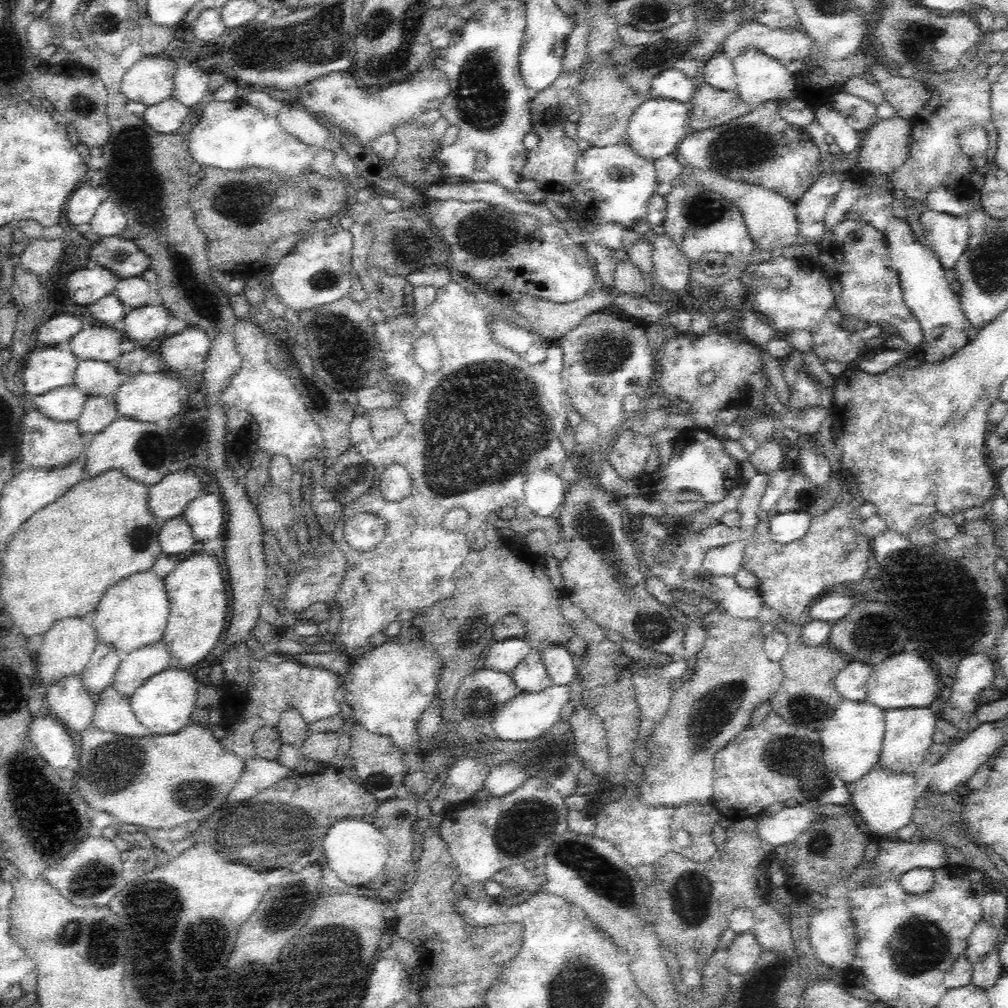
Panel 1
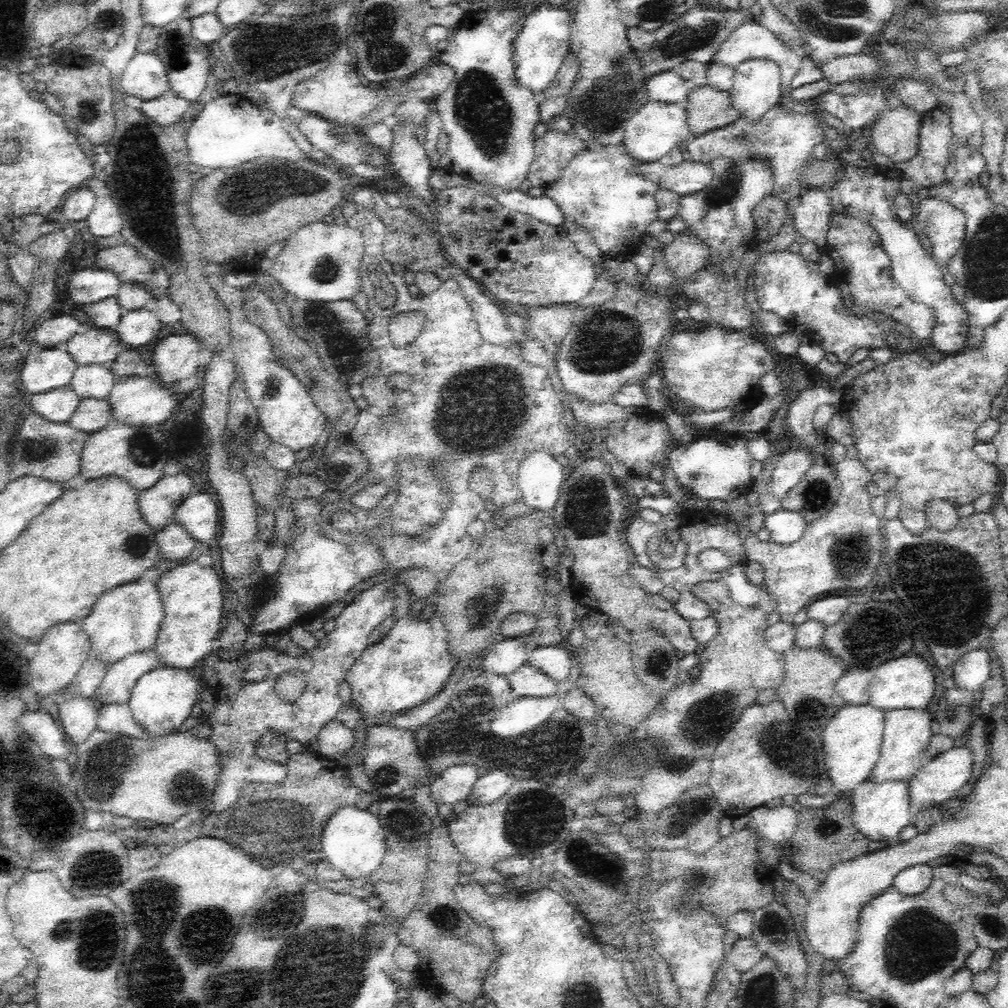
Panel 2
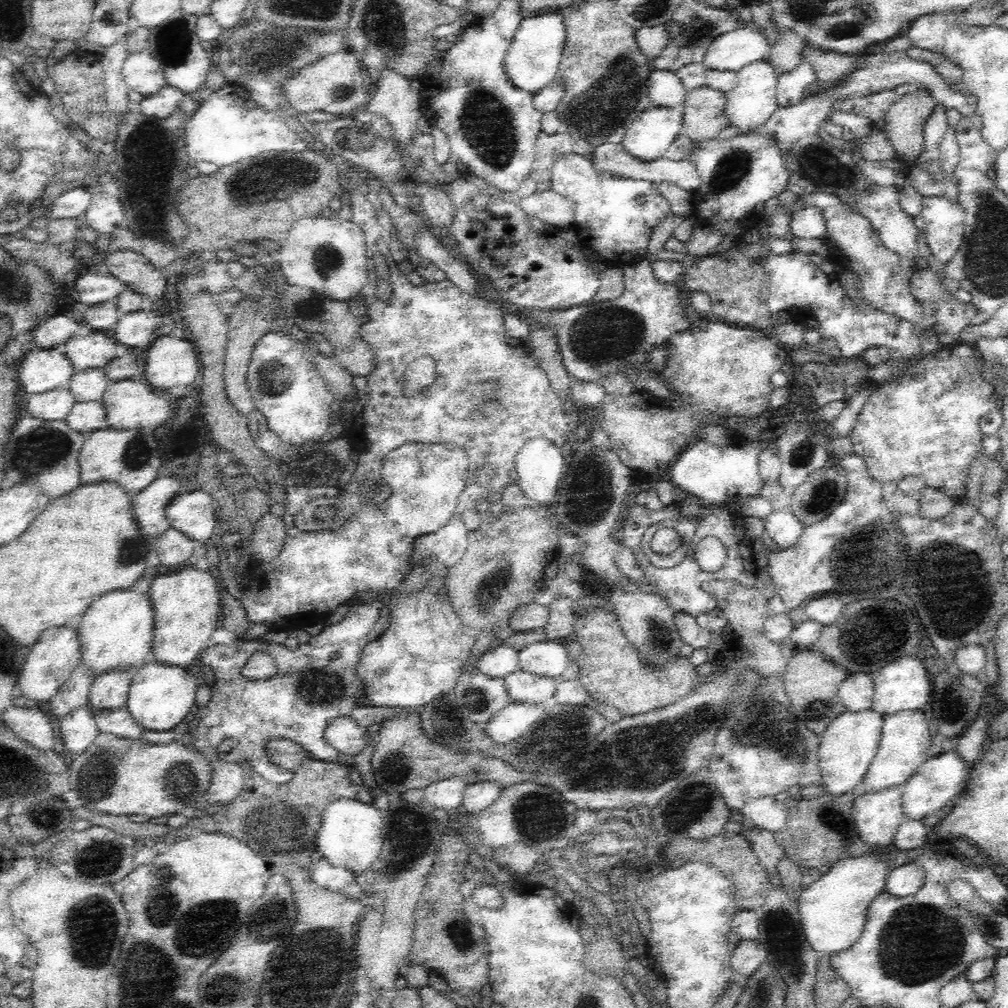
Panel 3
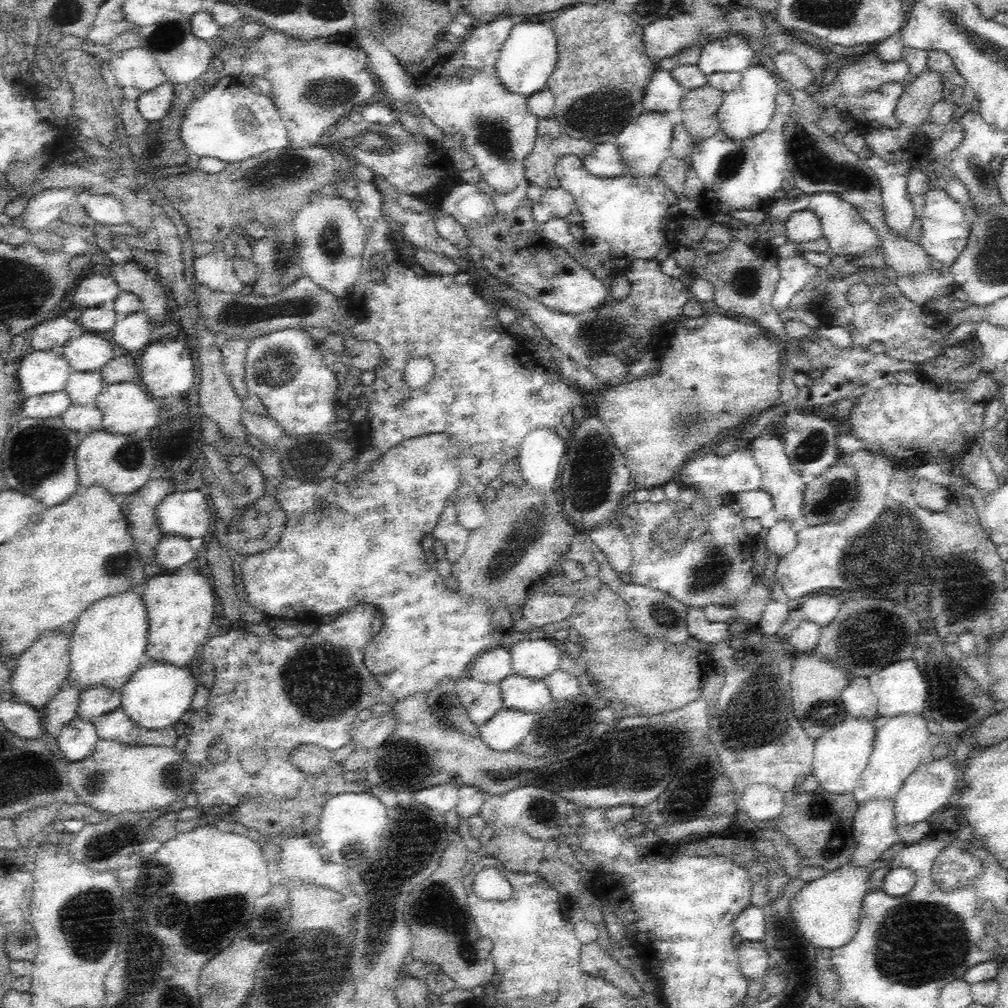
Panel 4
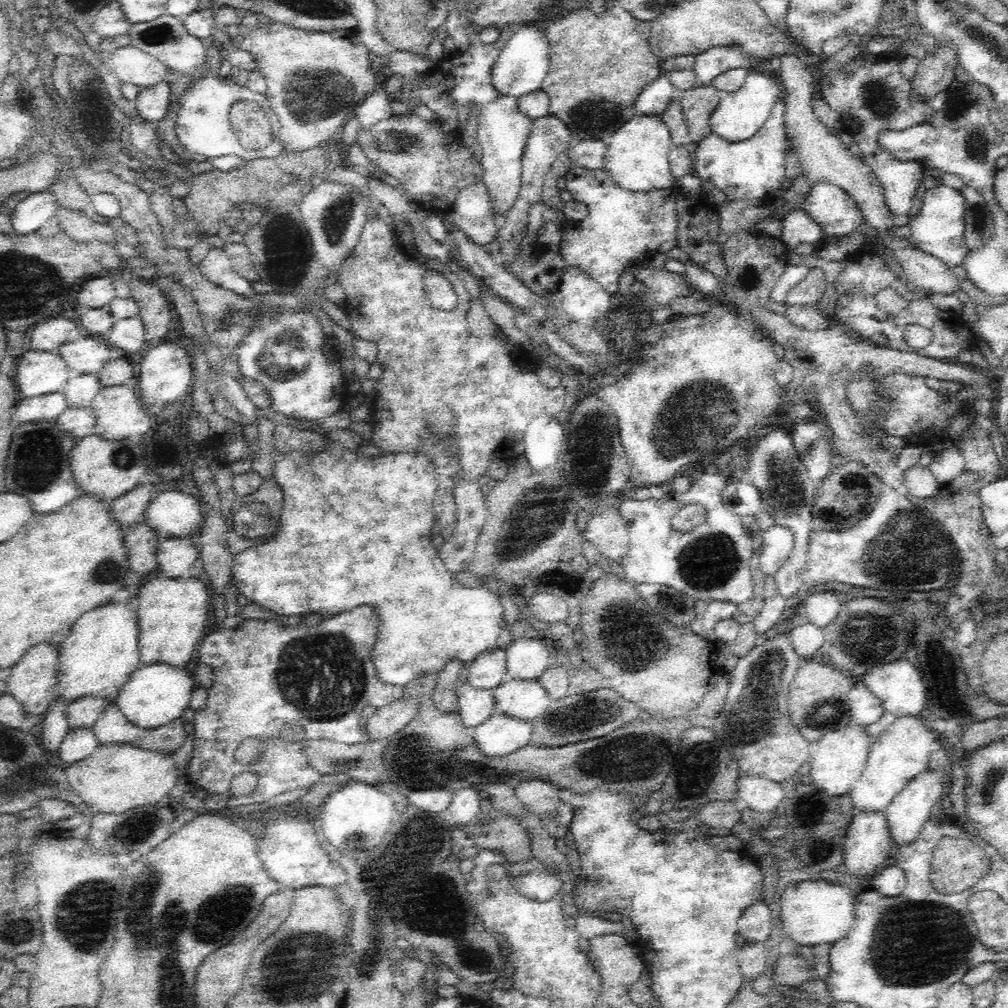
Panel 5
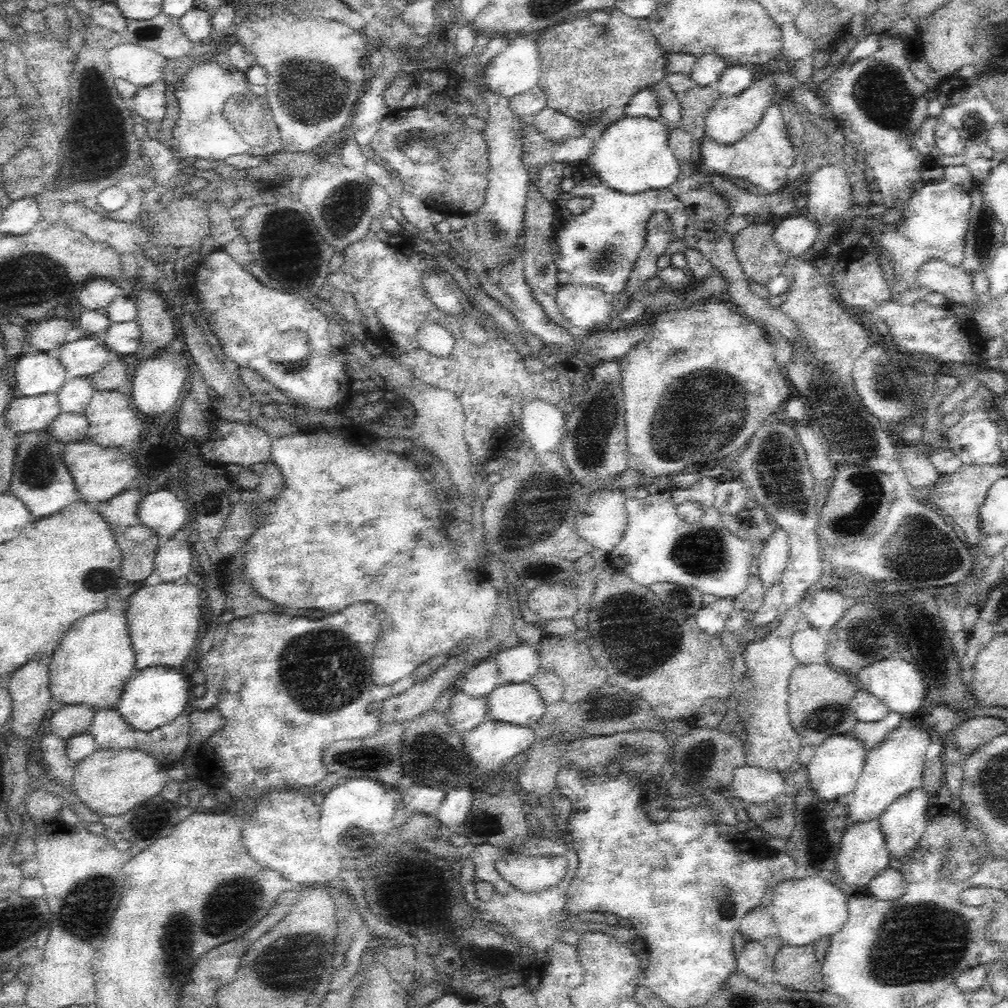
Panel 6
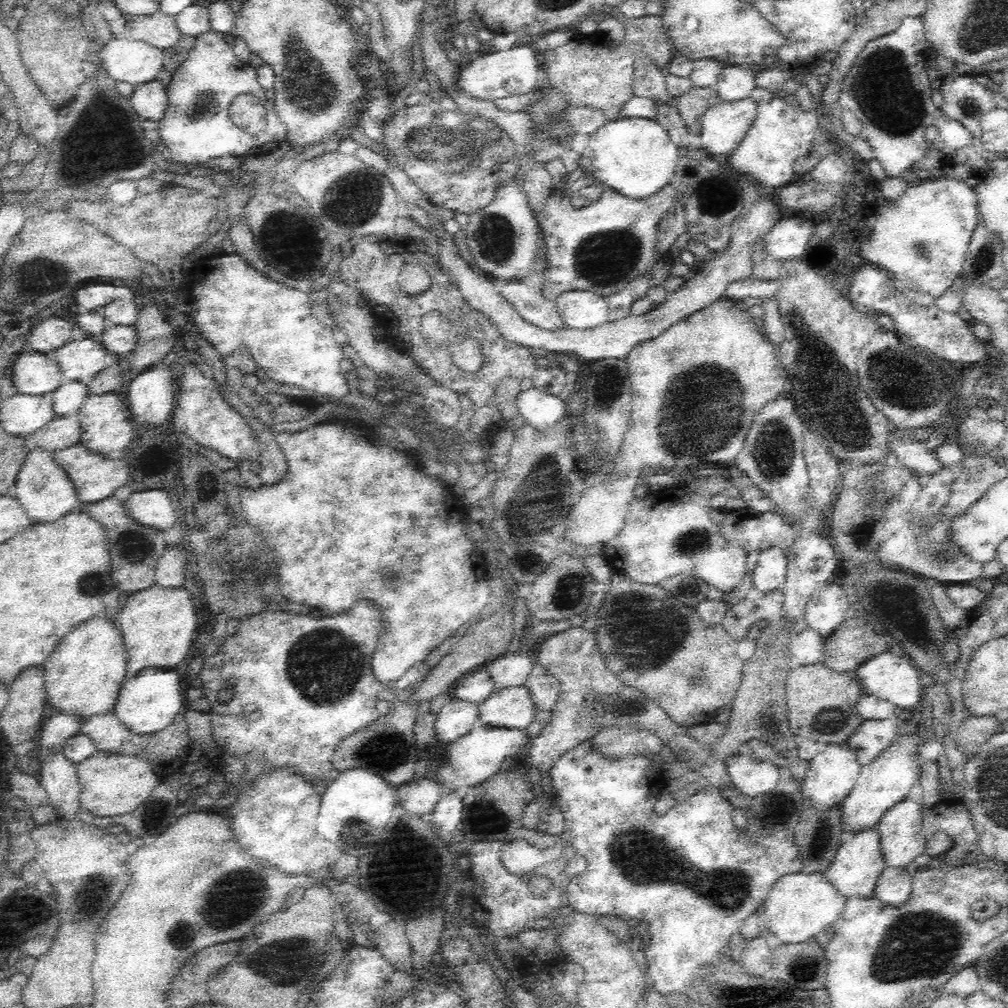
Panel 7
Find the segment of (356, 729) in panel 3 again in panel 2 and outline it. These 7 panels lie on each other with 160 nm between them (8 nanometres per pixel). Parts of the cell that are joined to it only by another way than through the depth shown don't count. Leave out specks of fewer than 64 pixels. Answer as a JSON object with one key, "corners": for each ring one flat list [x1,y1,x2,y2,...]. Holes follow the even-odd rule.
{"corners":[[335,718,321,728,318,737,317,752,322,757,331,758,338,753,347,753,354,744,354,731]]}

